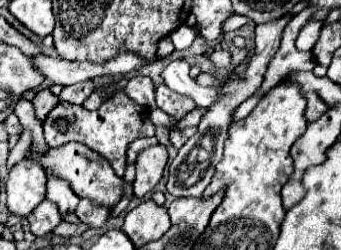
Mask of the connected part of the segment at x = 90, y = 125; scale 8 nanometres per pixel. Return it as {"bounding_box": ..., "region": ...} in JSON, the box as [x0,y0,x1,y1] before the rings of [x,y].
{"bounding_box":[42,89,154,177],"region":[[[118,89],[108,101],[102,103],[100,109],[88,111],[82,105],[72,105],[60,101],[44,119],[42,123],[45,141],[49,147],[59,147],[68,142],[79,142],[88,146],[93,151],[104,155],[114,171],[122,177],[126,169],[126,149],[138,137],[152,137],[154,123],[150,121],[150,109],[134,103],[124,89]]]}

